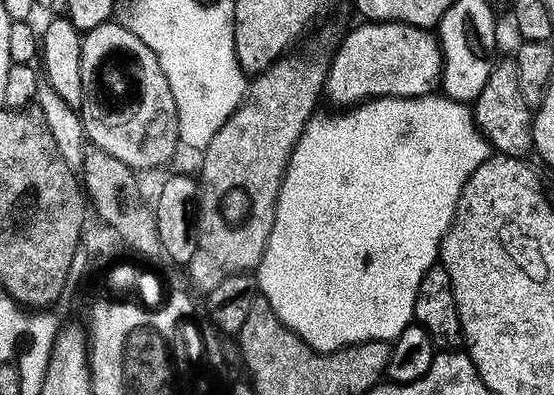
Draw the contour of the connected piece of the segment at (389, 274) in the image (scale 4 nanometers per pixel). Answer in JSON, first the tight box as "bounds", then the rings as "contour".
{"bounds":[257,95,493,353],"contour":[[[442,95],[377,97],[336,113],[339,113],[336,117],[311,116],[302,135],[297,139],[281,183],[273,231],[269,231],[269,243],[257,270],[258,292],[273,307],[284,325],[318,353],[332,353],[345,345],[359,345],[362,341],[390,343],[401,335],[401,331],[405,331],[407,325],[412,324],[417,287],[436,264],[439,242],[451,225],[457,199],[469,175],[473,175],[473,171],[477,171],[477,167],[481,167],[481,163],[485,163],[493,153],[491,144],[475,120],[474,112],[464,102],[450,101]]]}

